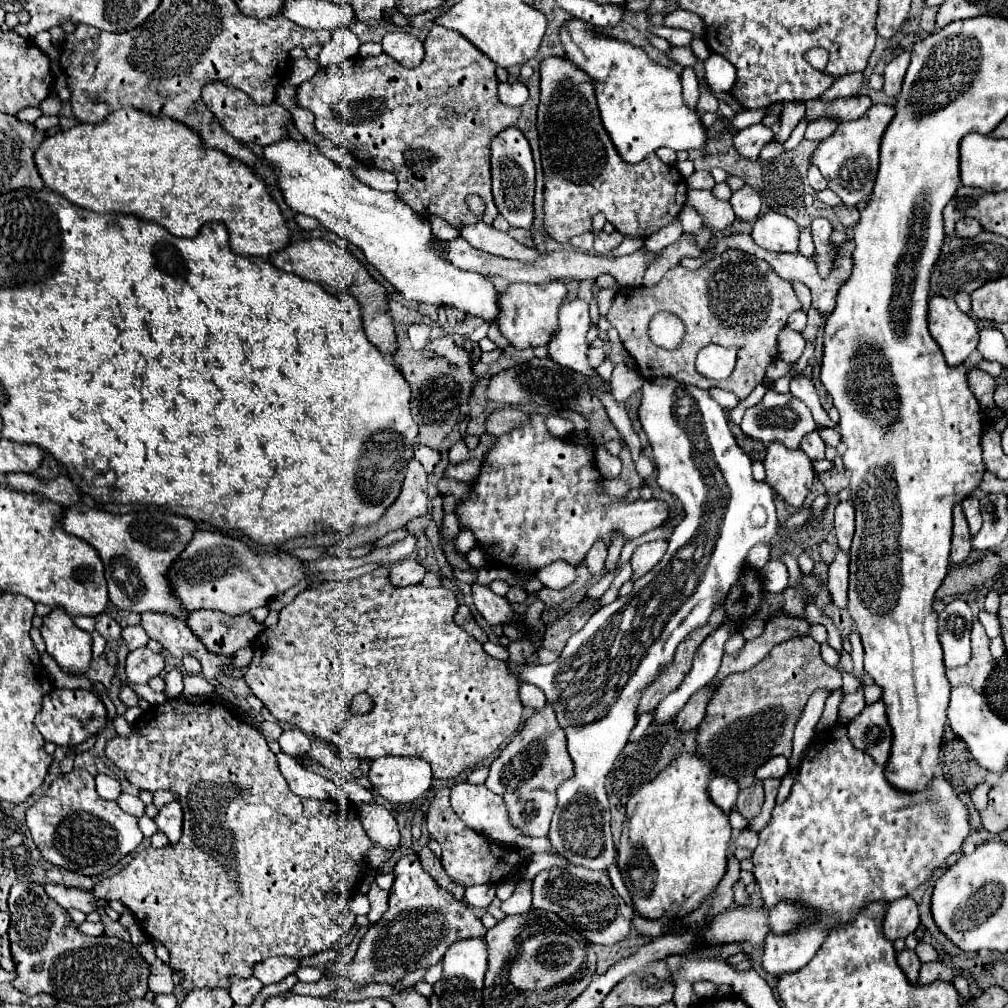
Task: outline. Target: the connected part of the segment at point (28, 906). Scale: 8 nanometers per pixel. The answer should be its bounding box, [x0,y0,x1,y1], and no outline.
[9,883,149,1007]

